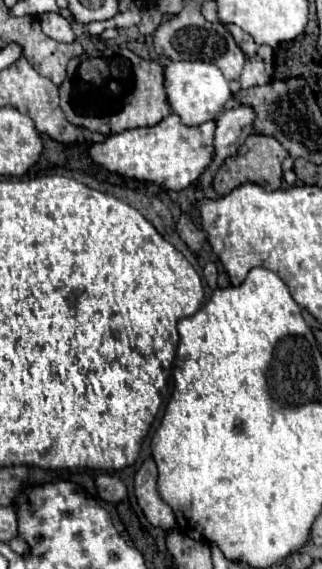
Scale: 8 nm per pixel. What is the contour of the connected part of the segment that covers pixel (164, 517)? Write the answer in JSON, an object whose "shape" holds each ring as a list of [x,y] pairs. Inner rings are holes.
{"shape":[[[152,458],[144,460],[144,464],[140,466],[140,470],[136,472],[134,478],[134,492],[138,498],[138,504],[142,508],[142,512],[146,514],[148,522],[152,526],[158,526],[162,530],[170,530],[176,526],[174,520],[174,512],[172,508],[162,500],[158,488],[156,488],[156,480],[158,480],[158,472],[156,472],[156,464]]]}

